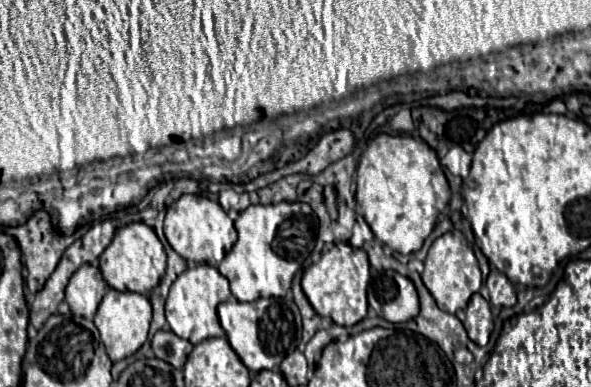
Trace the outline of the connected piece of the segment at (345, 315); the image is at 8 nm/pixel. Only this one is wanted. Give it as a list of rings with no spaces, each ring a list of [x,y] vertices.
[[[335,244],[329,252],[325,252],[321,256],[319,262],[311,264],[305,274],[303,274],[303,280],[301,280],[301,286],[303,286],[303,292],[307,296],[307,300],[311,302],[313,310],[319,314],[319,316],[329,316],[335,324],[339,326],[353,326],[357,324],[359,320],[363,320],[367,316],[367,286],[369,286],[369,258],[367,254],[361,250],[361,248],[353,248],[349,244]]]

